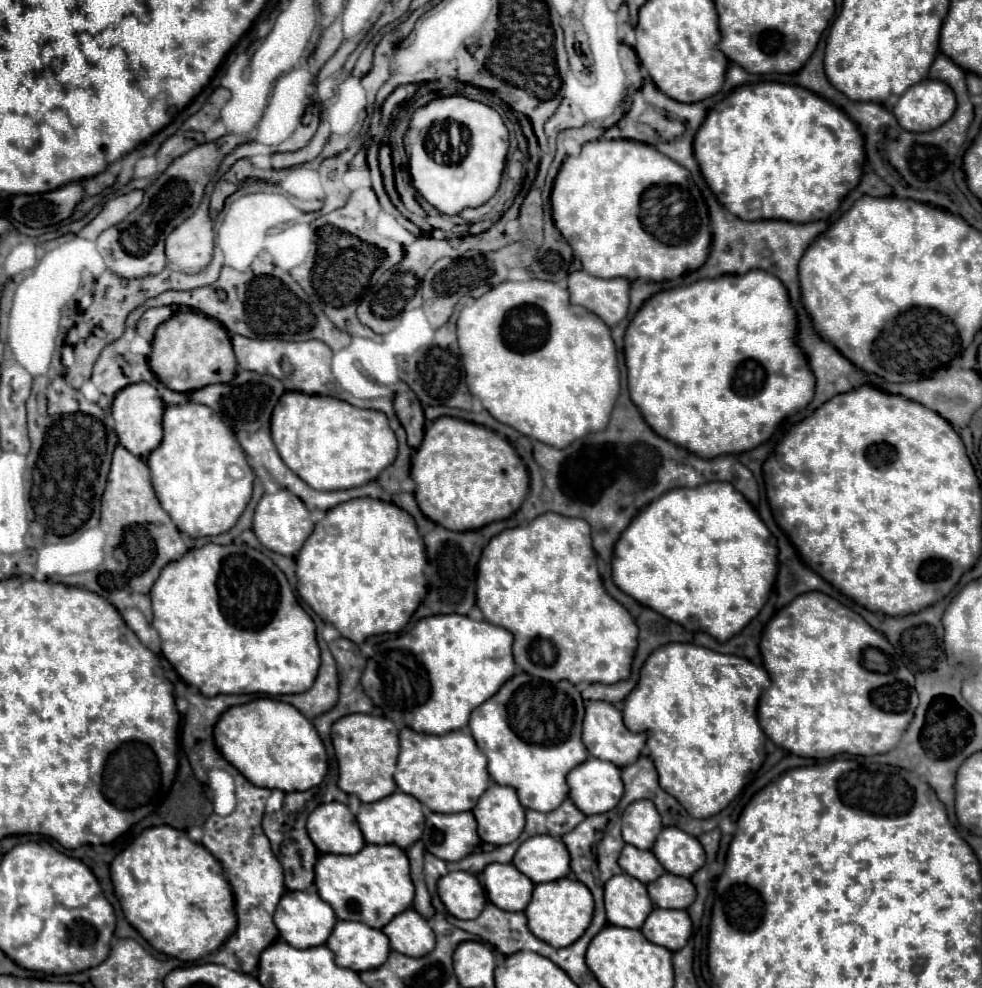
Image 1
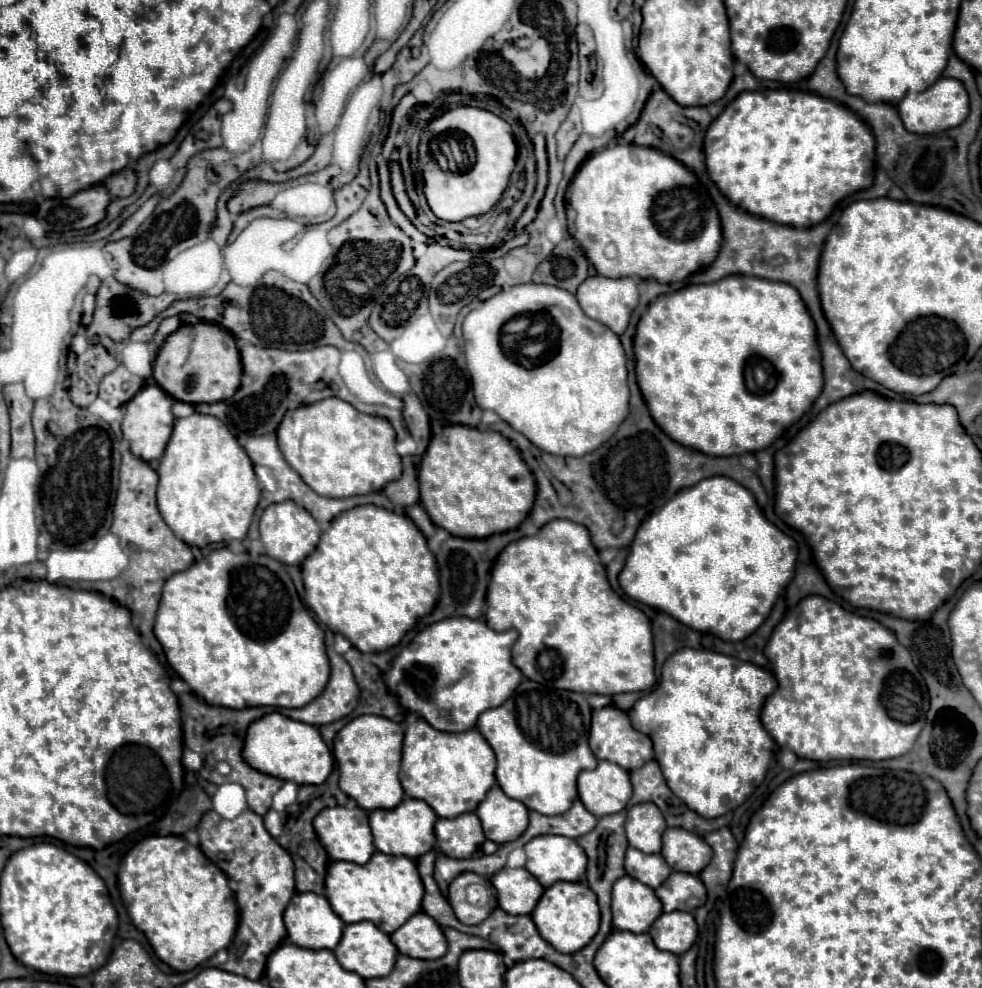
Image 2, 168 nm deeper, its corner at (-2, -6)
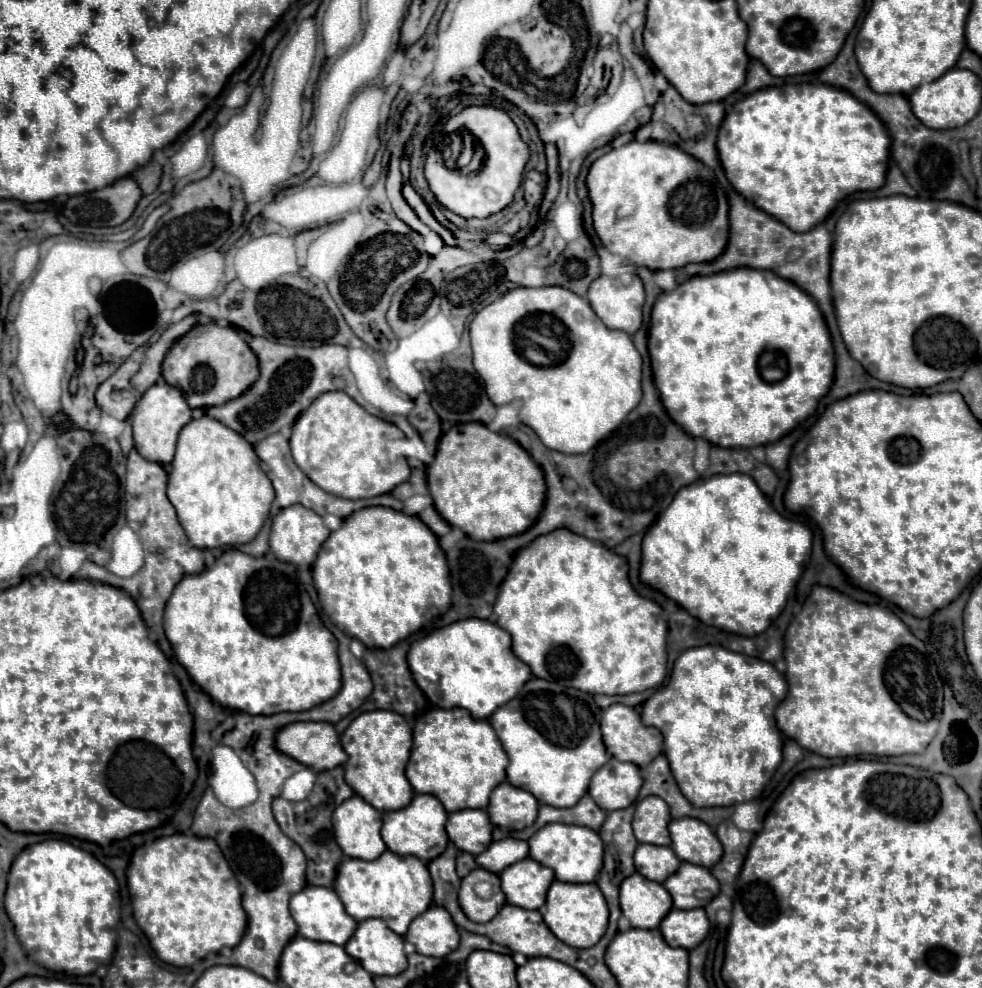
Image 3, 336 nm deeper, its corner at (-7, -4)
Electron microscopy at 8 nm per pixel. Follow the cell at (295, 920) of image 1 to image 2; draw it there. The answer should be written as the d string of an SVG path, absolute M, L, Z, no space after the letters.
M297 892L283 912L283 922L289 940L307 950L323 950L323 948L333 950L343 932L343 920L331 910L327 898L323 894L313 894L313 892L305 892L305 894Z

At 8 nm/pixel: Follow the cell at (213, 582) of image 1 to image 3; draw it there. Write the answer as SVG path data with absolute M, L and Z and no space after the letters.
M228 550L212 568L206 568L198 576L184 576L166 604L164 630L178 662L224 708L262 716L302 712L330 700L340 690L338 642L324 628L304 584L290 566L294 564L276 560L272 552L254 558L240 550Z

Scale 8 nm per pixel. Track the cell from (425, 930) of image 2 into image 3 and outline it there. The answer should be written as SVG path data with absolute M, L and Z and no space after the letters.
M430 906L414 918L404 938L424 956L446 956L460 944L460 934L452 916L440 906Z

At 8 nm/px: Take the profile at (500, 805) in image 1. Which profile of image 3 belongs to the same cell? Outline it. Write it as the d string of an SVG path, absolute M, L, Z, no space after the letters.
M502 782L494 788L486 810L492 824L500 826L502 830L522 830L534 824L538 814L538 800L530 792L516 788L510 782Z

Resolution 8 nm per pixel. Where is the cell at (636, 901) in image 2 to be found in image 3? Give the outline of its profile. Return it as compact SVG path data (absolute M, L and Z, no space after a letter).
M634 872L620 886L620 908L634 928L654 930L672 910L672 898L660 882Z

